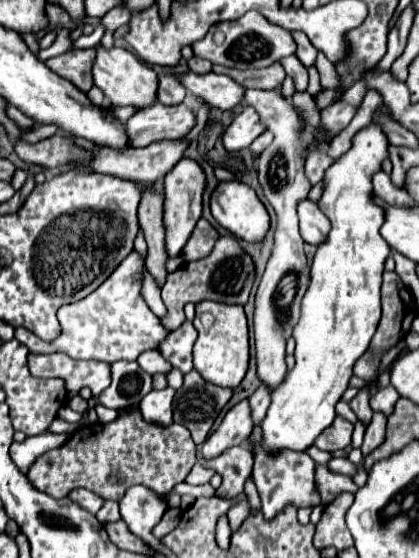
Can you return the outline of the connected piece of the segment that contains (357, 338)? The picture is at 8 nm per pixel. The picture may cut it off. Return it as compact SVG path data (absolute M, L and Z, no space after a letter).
M369 124L357 136L353 138L353 146L347 154L343 154L327 172L325 172L325 192L319 200L321 212L331 220L331 232L327 240L317 248L317 254L311 264L311 284L309 290L301 302L301 318L293 330L293 338L297 342L295 346L295 366L287 372L285 380L273 390L271 394L271 406L265 414L265 420L261 420L261 438L253 440L247 438L249 450L255 454L257 444L267 454L277 454L281 450L293 450L293 452L305 452L309 446L313 446L315 438L333 424L335 420L335 404L341 400L343 392L349 386L349 380L353 376L353 364L367 352L371 338L375 334L375 328L381 318L381 298L379 298L379 286L383 276L383 264L389 256L389 244L385 244L383 236L379 234L381 224L385 222L385 212L373 204L371 196L371 176L381 170L381 162L389 156L387 154L387 138L383 130L377 124Z

